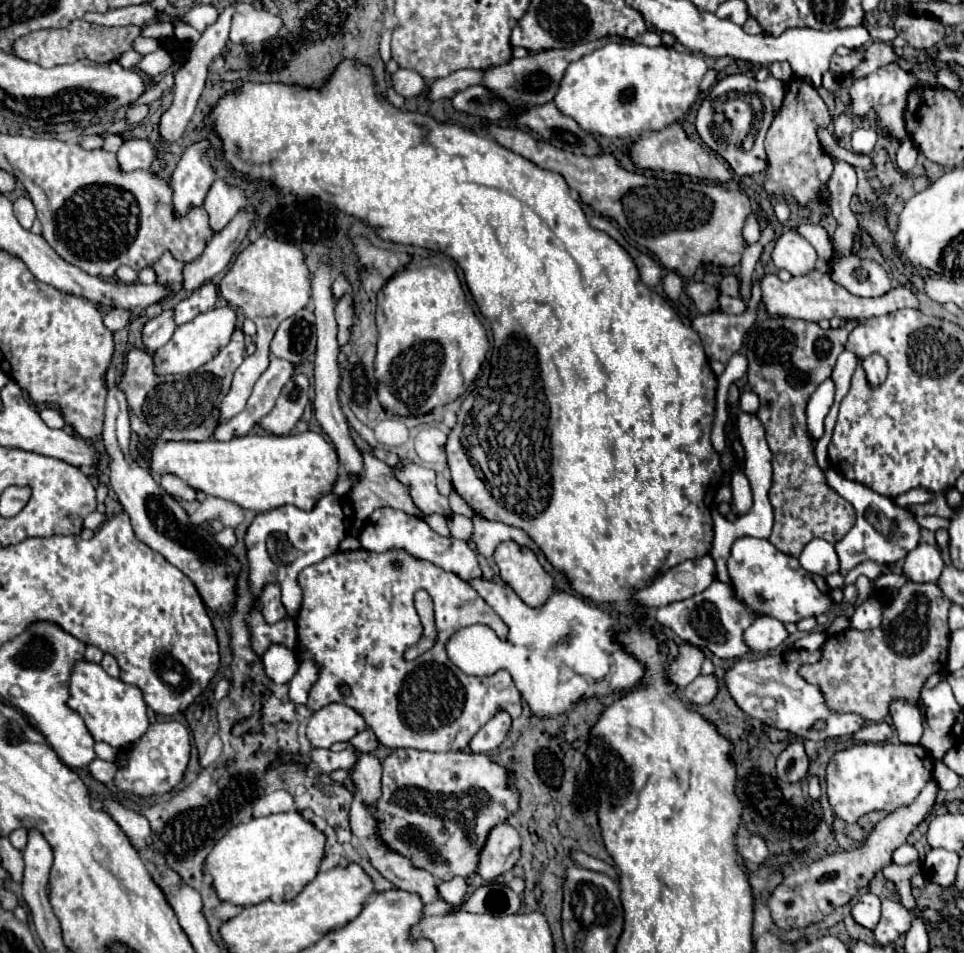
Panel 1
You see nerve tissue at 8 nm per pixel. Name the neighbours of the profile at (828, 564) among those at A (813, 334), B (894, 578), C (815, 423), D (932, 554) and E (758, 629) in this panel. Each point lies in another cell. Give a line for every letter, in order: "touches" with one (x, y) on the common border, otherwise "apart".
A: touches (814, 538)
B: apart
C: apart
D: apart
E: apart

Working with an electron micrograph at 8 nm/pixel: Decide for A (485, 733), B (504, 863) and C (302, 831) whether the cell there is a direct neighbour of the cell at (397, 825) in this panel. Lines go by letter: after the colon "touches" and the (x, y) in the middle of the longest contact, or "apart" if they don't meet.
A: touches (476, 752)
B: touches (483, 845)
C: apart

